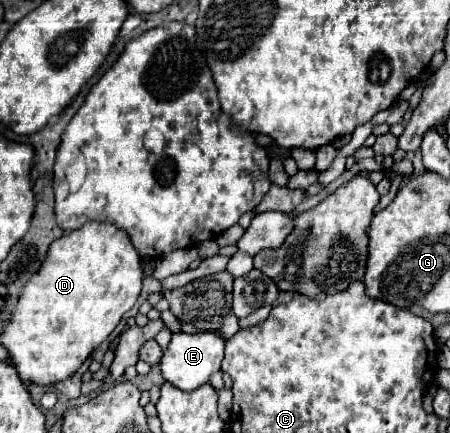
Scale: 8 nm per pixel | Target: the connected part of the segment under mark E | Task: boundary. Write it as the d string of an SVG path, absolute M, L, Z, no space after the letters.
M177 332L173 334L169 348L163 352L163 358L159 362L163 378L167 382L171 382L173 386L191 392L195 388L199 388L201 384L209 382L211 374L217 372L221 368L221 360L223 360L223 350L225 350L225 340L219 332L195 332L195 334L185 334L185 332Z

